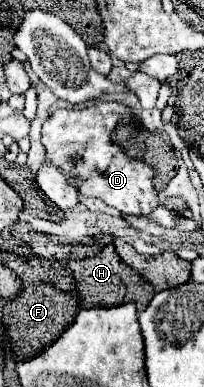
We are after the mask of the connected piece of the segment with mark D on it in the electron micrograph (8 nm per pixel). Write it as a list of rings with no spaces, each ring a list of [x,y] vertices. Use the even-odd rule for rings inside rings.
[[[96,103],[84,109],[58,109],[42,125],[42,145],[46,149],[46,159],[66,175],[76,177],[76,187],[84,195],[102,199],[106,205],[116,207],[122,215],[144,217],[158,207],[154,173],[146,161],[128,157],[110,139],[116,123],[130,117],[134,117],[132,111],[122,103]],[[72,155],[82,155],[84,161],[74,165],[68,161]]]

